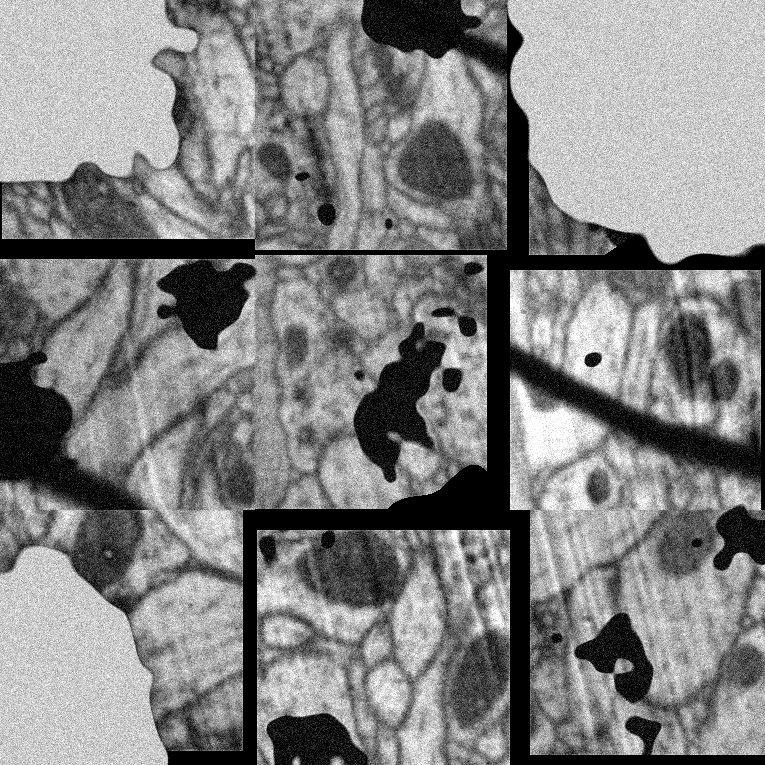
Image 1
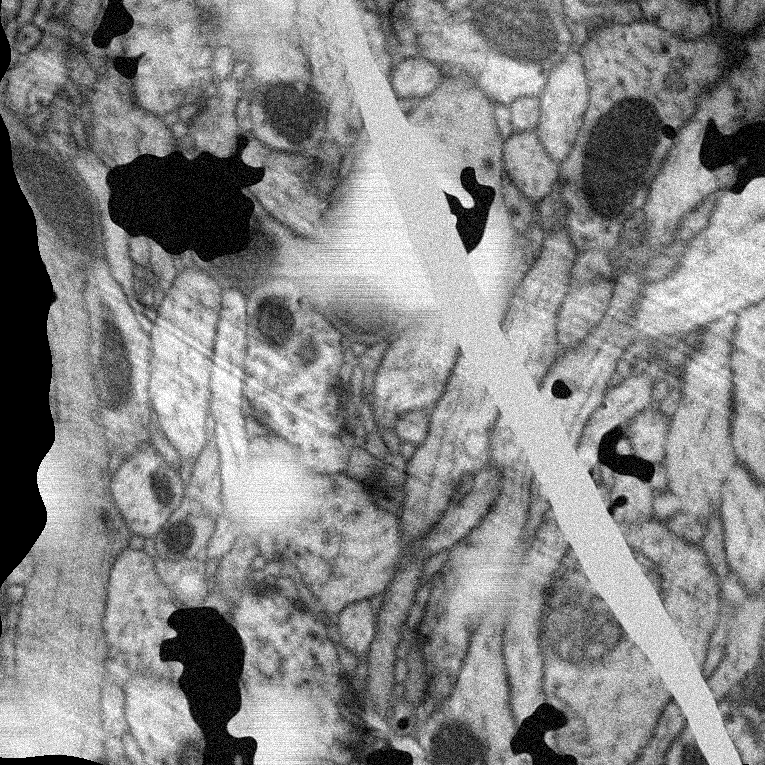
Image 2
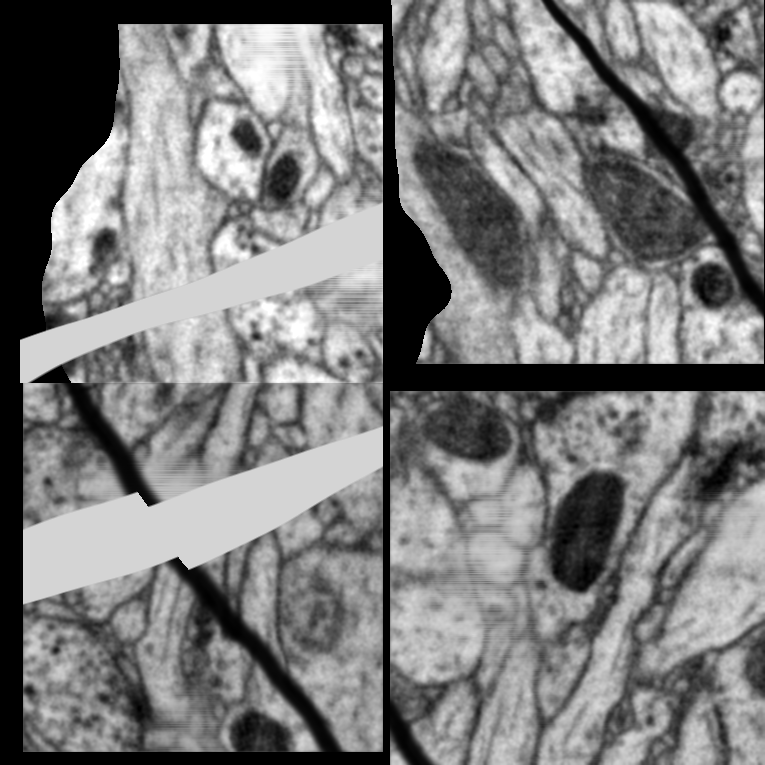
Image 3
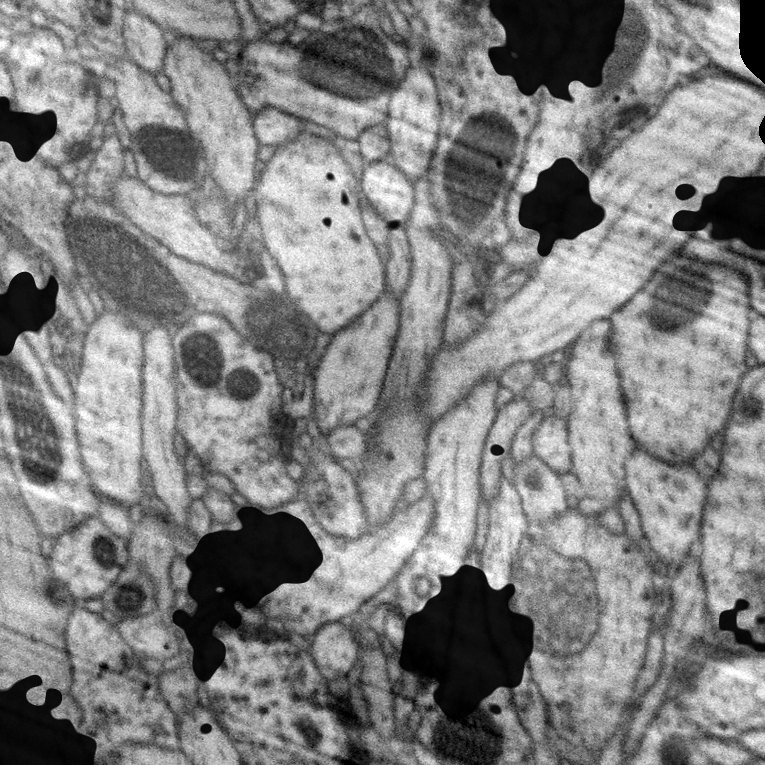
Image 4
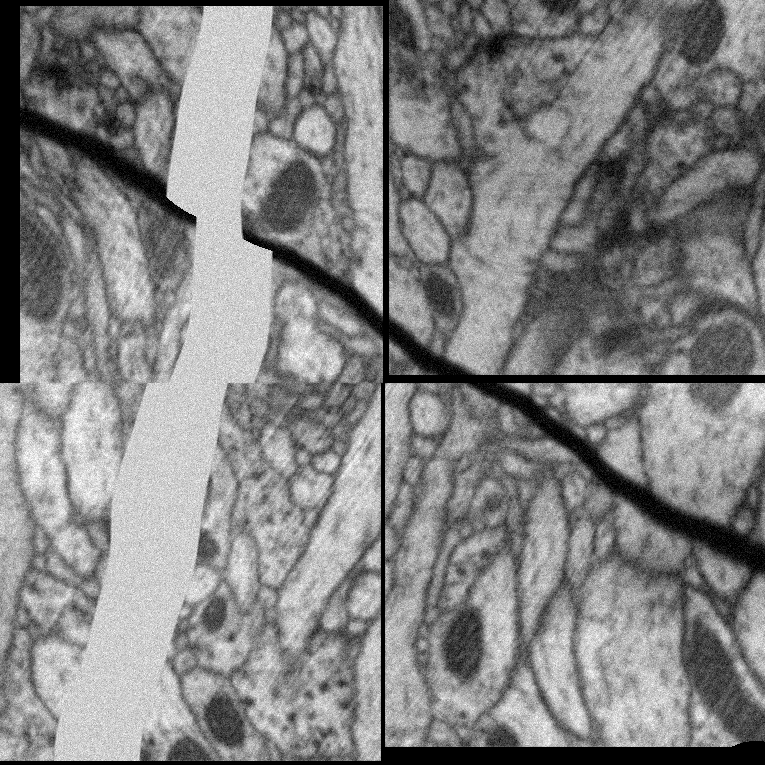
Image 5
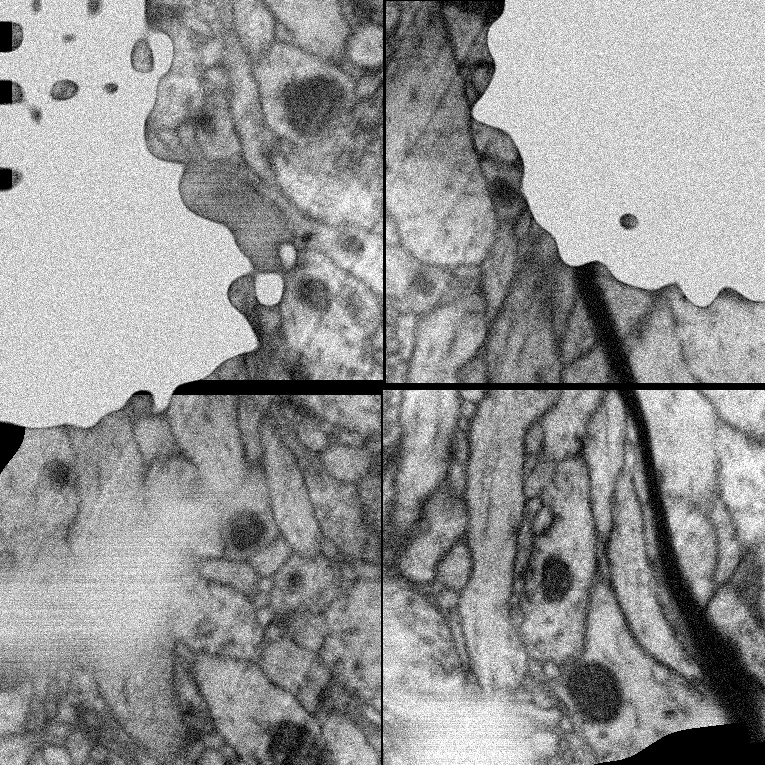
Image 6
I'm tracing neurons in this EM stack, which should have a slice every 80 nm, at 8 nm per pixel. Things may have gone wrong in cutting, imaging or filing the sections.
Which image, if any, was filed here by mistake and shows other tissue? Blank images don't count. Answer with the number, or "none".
none

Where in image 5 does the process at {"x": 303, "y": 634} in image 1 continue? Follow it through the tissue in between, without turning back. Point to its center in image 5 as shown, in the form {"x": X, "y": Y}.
{"x": 315, "y": 130}

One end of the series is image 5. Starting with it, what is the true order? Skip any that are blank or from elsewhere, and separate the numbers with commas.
5, 6, 3, 2, 4, 1

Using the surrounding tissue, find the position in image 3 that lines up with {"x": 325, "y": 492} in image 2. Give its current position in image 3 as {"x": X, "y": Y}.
{"x": 49, "y": 442}

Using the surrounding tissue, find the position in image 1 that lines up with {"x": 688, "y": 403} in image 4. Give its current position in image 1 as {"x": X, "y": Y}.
{"x": 682, "y": 658}

